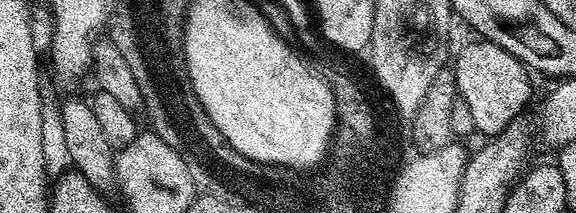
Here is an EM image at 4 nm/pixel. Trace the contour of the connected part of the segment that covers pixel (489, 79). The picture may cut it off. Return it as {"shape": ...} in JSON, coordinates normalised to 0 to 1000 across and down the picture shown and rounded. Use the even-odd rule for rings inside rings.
{"shape":[[[825,192],[809,202],[793,254],[790,239],[792,310],[786,305],[783,333],[792,362],[795,455],[809,469],[816,507],[826,629],[859,638],[898,568],[905,549],[903,531],[915,507],[924,460],[924,385],[917,371],[920,333],[891,254],[878,244],[878,225],[856,197]]]}

